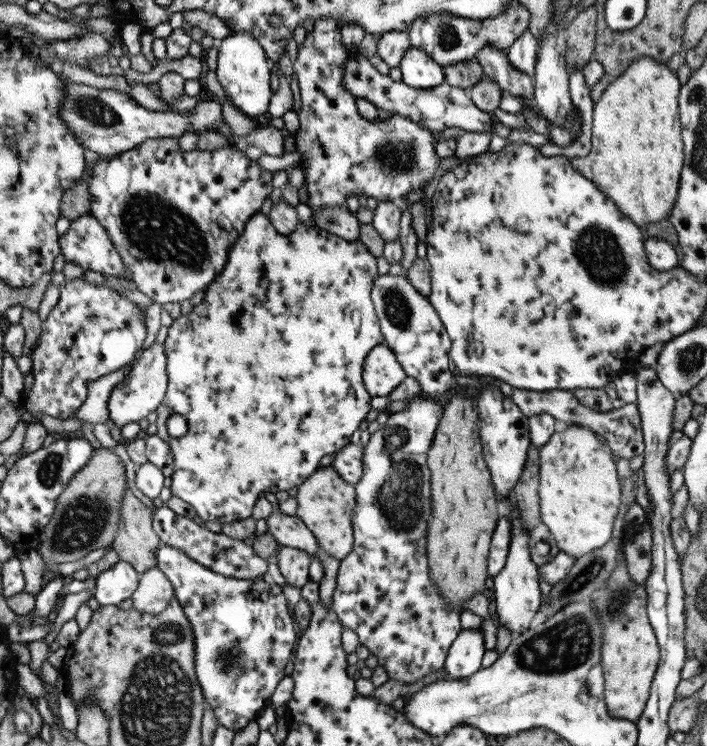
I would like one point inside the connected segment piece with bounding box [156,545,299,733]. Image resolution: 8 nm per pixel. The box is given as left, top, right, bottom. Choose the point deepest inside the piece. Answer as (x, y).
(244, 635)

